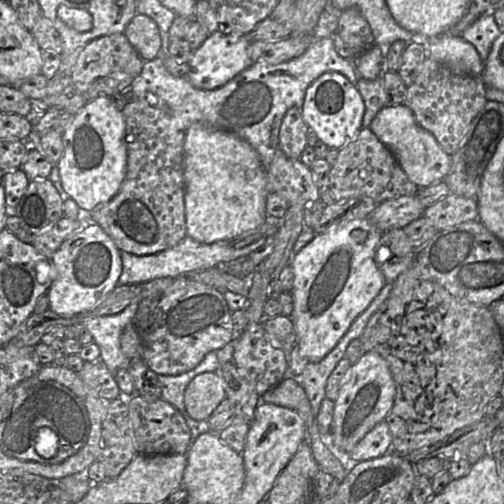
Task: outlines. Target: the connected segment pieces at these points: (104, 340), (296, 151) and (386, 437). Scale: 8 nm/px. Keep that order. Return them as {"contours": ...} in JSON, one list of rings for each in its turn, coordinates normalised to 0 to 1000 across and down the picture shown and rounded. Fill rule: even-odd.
{"contours":[[[[258,601],[232,623],[169,631],[147,643],[161,643],[183,665],[198,692],[198,710],[224,746],[236,732],[254,728],[256,712],[240,694],[238,669],[248,649],[264,641],[274,605]]],[[[575,214],[556,252],[554,296],[577,315],[595,315],[609,290],[613,252],[599,232],[599,216]]],[[[764,835],[750,839],[710,881],[688,901],[688,911],[708,919],[756,907],[778,893],[778,865]]]]}

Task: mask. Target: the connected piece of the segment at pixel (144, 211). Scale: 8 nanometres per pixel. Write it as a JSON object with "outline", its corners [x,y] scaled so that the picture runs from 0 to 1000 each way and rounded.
{"outline":[[[270,198],[250,206],[242,218],[250,242],[252,286],[252,341],[244,365],[234,383],[214,401],[192,407],[181,421],[179,431],[194,444],[224,476],[238,498],[250,498],[266,506],[298,506],[337,494],[355,484],[369,470],[369,437],[365,421],[365,343],[363,310],[369,258],[353,250],[353,240],[331,208],[321,198],[312,198],[310,208],[298,208],[290,198]]]}

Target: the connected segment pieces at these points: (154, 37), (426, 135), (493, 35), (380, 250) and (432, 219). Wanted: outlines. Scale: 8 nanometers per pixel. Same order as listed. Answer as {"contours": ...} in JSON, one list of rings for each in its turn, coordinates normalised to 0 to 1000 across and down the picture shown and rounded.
{"contours":[[[[270,28],[252,50],[246,69],[286,121],[313,111],[319,73],[312,48],[298,34]]],[[[804,206],[758,214],[734,246],[734,256],[774,296],[812,357],[827,371],[849,371],[889,345],[897,312],[877,296],[859,266],[827,244],[819,222]]],[[[974,20],[954,30],[921,60],[915,73],[944,95],[954,119],[962,125],[980,81],[994,65],[996,62],[984,48]]],[[[800,454],[760,460],[748,486],[748,504],[754,536],[766,562],[774,563],[813,530],[823,512],[823,496]]],[[[893,383],[841,415],[839,431],[863,454],[877,456],[919,440],[948,435],[944,395]]]]}

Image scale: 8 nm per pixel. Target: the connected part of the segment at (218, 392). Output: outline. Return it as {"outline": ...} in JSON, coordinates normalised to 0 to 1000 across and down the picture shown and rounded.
{"outline":[[[429,738],[391,744],[365,782],[367,812],[385,833],[411,833],[442,792],[444,762]]]}

